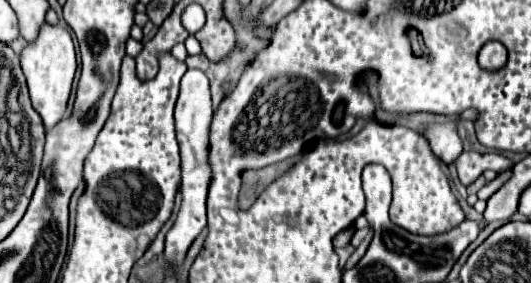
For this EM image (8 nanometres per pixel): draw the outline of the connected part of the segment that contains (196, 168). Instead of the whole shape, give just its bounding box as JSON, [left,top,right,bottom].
[165,69,213,265]

